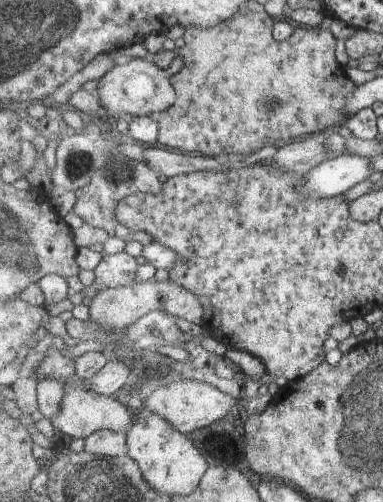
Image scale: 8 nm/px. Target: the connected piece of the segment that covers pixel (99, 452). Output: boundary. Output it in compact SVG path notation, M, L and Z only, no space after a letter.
M99 430L84 440L84 449L94 456L123 456L128 454L128 435L115 430Z

